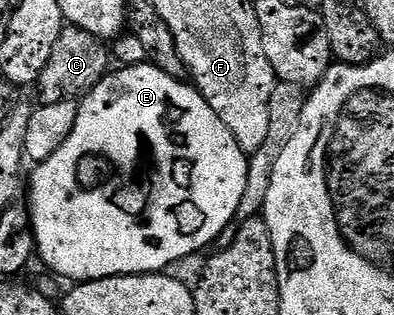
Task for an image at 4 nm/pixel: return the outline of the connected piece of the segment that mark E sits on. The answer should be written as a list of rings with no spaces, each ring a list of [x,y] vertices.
[[[141,61],[141,66],[128,66],[125,70],[113,69],[104,75],[100,83],[85,94],[80,102],[78,120],[74,120],[74,132],[50,156],[39,163],[32,174],[32,204],[30,203],[31,231],[35,234],[35,253],[56,274],[69,278],[69,283],[79,284],[90,280],[103,278],[117,278],[123,274],[155,274],[167,271],[168,266],[204,250],[208,245],[215,243],[220,233],[228,226],[233,225],[238,204],[242,204],[242,192],[246,192],[246,176],[248,175],[249,155],[238,148],[238,140],[230,136],[230,128],[218,120],[218,112],[206,104],[195,85],[187,81],[170,76],[162,72],[162,68],[152,65],[151,62]]]

